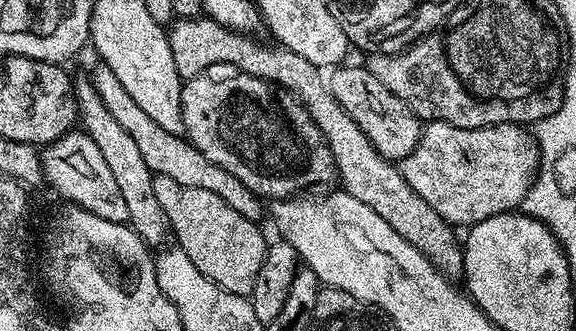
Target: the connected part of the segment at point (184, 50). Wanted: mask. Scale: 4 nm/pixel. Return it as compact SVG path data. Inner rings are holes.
M210 18L176 19L167 32L169 46L173 50L173 63L177 66L179 79L184 81L201 74L209 66L218 64L230 66L232 69L248 72L250 76L260 76L262 80L270 80L280 88L292 92L295 99L300 101L307 113L323 130L323 136L330 146L331 157L335 160L337 180L342 191L349 193L357 202L365 202L369 210L374 210L405 238L429 262L433 262L435 269L448 278L459 278L463 275L463 250L460 237L455 237L456 229L433 210L427 202L422 200L405 182L398 167L369 142L367 135L345 114L341 102L337 102L334 91L329 87L325 76L322 76L320 65L301 58L301 54L290 52L282 46L266 48L263 44L251 40L250 35L240 34L221 26Z

